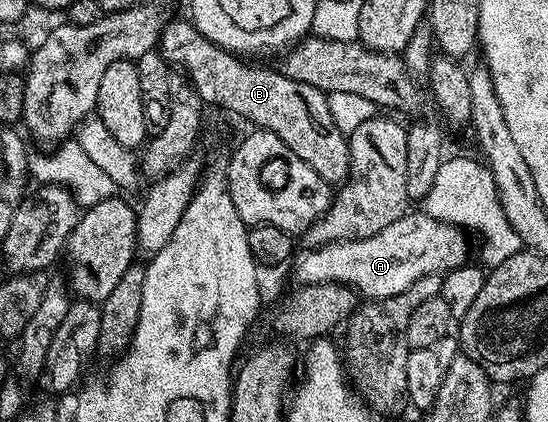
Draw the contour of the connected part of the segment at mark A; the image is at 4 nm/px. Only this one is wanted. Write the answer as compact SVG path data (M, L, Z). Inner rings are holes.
M407 212L395 220L395 224L387 224L383 232L375 232L375 236L350 242L332 242L306 249L306 254L298 253L295 258L296 281L307 286L338 282L341 286L356 290L365 300L399 296L399 292L407 292L419 276L444 275L466 265L470 258L469 242L465 236L464 229L433 219L429 214Z

